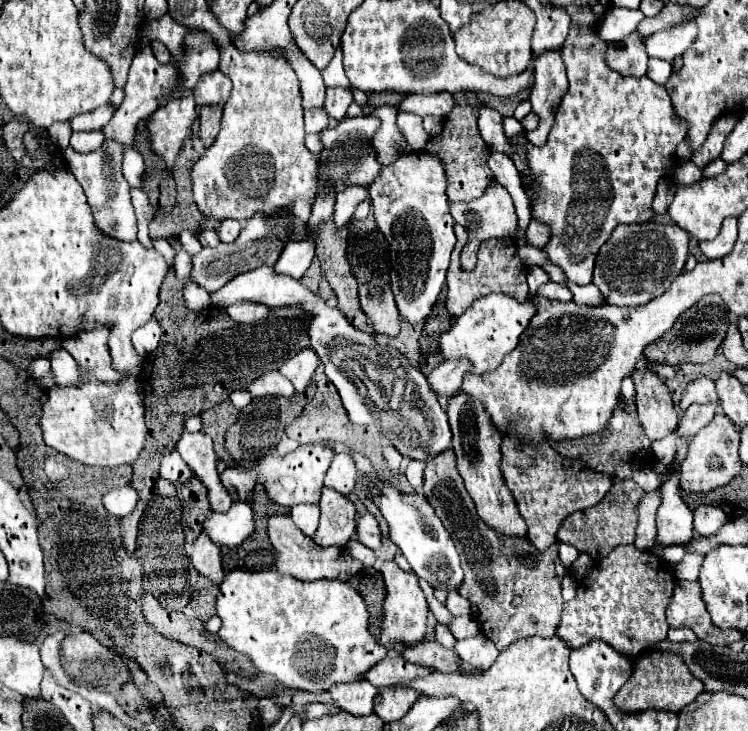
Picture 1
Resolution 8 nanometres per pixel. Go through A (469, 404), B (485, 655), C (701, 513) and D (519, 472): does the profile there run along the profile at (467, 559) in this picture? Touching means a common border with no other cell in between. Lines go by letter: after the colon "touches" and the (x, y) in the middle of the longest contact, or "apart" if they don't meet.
A: touches (474, 502)
B: touches (490, 641)
C: apart
D: touches (538, 548)

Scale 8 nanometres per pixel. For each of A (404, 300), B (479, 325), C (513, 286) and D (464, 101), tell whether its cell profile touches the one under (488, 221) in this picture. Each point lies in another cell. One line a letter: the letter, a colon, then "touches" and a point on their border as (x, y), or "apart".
A: touches (450, 213)
B: apart
C: touches (463, 245)
D: touches (474, 198)

